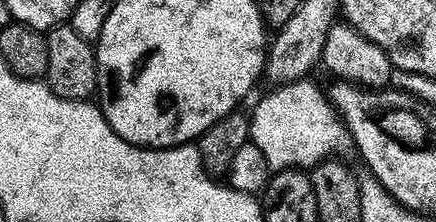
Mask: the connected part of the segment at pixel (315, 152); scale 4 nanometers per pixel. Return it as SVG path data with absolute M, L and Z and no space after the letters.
M304 78L276 87L276 92L261 97L251 110L250 141L260 150L270 171L315 167L332 153L333 148L346 143L346 128L335 120L335 111L324 91L309 81Z

